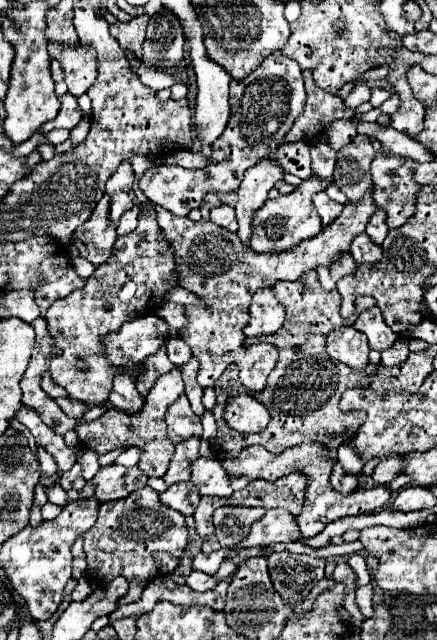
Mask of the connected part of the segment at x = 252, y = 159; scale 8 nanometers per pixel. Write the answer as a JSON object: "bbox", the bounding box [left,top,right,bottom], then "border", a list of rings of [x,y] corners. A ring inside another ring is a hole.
{"bbox":[140,51,310,217],"border":[[[280,51],[268,55],[242,81],[230,81],[230,121],[220,139],[212,145],[210,163],[204,169],[184,169],[178,165],[154,165],[140,179],[140,189],[152,201],[168,209],[176,217],[186,217],[192,209],[200,207],[208,193],[232,193],[240,187],[242,175],[248,167],[256,165],[262,157],[274,157],[286,173],[308,179],[310,153],[308,143],[286,143],[286,133],[300,117],[306,103],[302,69],[296,61],[284,57]],[[230,147],[230,149],[228,149]]]}

